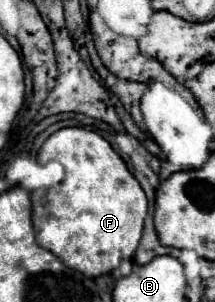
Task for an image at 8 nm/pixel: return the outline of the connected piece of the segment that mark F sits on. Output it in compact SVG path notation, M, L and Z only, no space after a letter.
M66 127L52 133L38 151L38 163L48 161L62 163L66 175L58 185L32 193L38 245L86 277L112 273L122 259L132 259L142 237L148 203L122 157L98 133Z

